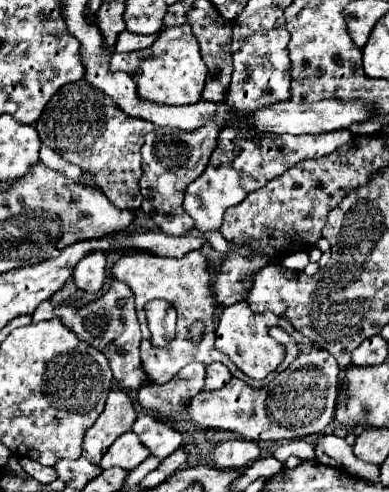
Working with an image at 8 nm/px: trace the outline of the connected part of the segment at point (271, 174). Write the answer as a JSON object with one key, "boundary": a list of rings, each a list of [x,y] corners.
{"boundary":[[[224,127],[218,137],[218,147],[210,157],[210,165],[204,175],[192,183],[184,195],[184,211],[194,219],[194,229],[200,233],[220,229],[222,215],[228,207],[238,205],[250,191],[264,187],[270,179],[282,175],[302,159],[318,159],[332,153],[336,147],[352,139],[350,131],[332,131],[324,135],[262,135],[256,141],[248,141],[244,127]]]}

